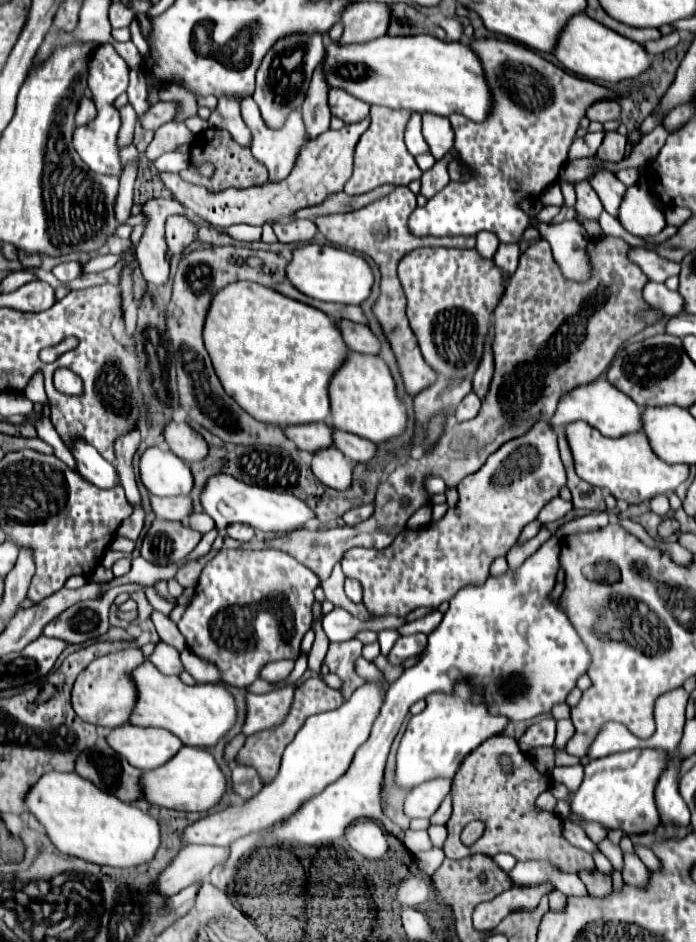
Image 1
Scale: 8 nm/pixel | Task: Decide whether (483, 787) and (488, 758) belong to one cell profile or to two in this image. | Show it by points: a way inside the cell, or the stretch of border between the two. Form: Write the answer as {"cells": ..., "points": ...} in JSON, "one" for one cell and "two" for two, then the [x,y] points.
{"cells":"one","points":[[480,785]]}

